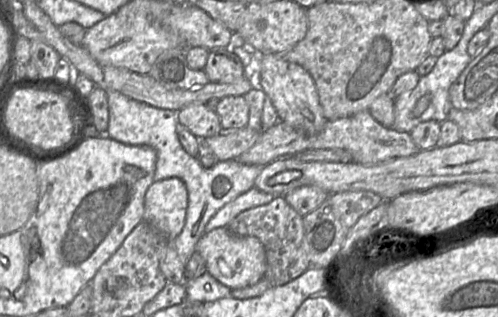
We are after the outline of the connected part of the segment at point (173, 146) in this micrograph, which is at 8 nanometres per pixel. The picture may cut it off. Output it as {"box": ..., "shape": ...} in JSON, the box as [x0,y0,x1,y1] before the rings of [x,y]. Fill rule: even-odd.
{"box":[106,90,264,264],"shape":[[[106,90],[107,93],[107,97],[108,97],[108,110],[109,110],[109,121],[108,121],[108,128],[106,131],[106,136],[121,142],[123,144],[126,145],[148,145],[150,147],[152,147],[155,151],[156,151],[156,169],[155,169],[155,173],[154,173],[154,181],[159,181],[159,180],[163,180],[163,179],[167,179],[170,177],[177,177],[180,178],[181,180],[184,181],[186,187],[187,187],[187,191],[188,191],[188,206],[187,206],[187,212],[186,212],[186,218],[185,218],[185,224],[184,227],[181,231],[181,233],[174,239],[174,240],[169,240],[171,242],[171,244],[173,245],[173,247],[175,248],[175,250],[178,253],[178,256],[181,260],[181,262],[183,264],[186,264],[189,259],[191,258],[191,256],[193,255],[193,253],[195,252],[195,247],[197,242],[199,241],[199,239],[205,234],[205,229],[206,226],[208,224],[208,222],[210,221],[210,219],[223,207],[225,206],[227,203],[233,201],[234,199],[236,199],[239,195],[241,195],[242,193],[245,193],[246,191],[250,190],[252,187],[254,187],[254,183],[256,178],[258,177],[258,175],[261,173],[262,168],[264,166],[259,166],[259,165],[247,165],[244,164],[242,162],[240,162],[238,159],[231,159],[231,160],[226,160],[226,161],[218,161],[215,165],[213,165],[210,168],[204,168],[199,160],[198,157],[193,157],[191,155],[189,155],[185,149],[183,148],[183,146],[181,145],[179,139],[178,139],[178,135],[177,135],[177,125],[178,125],[178,119],[177,119],[177,112],[172,111],[172,110],[167,110],[167,109],[160,109],[160,108],[156,108],[153,106],[150,106],[146,103],[143,102],[139,102],[136,101],[134,99],[131,99],[125,95],[123,95],[122,93],[115,91],[115,90]]]}

